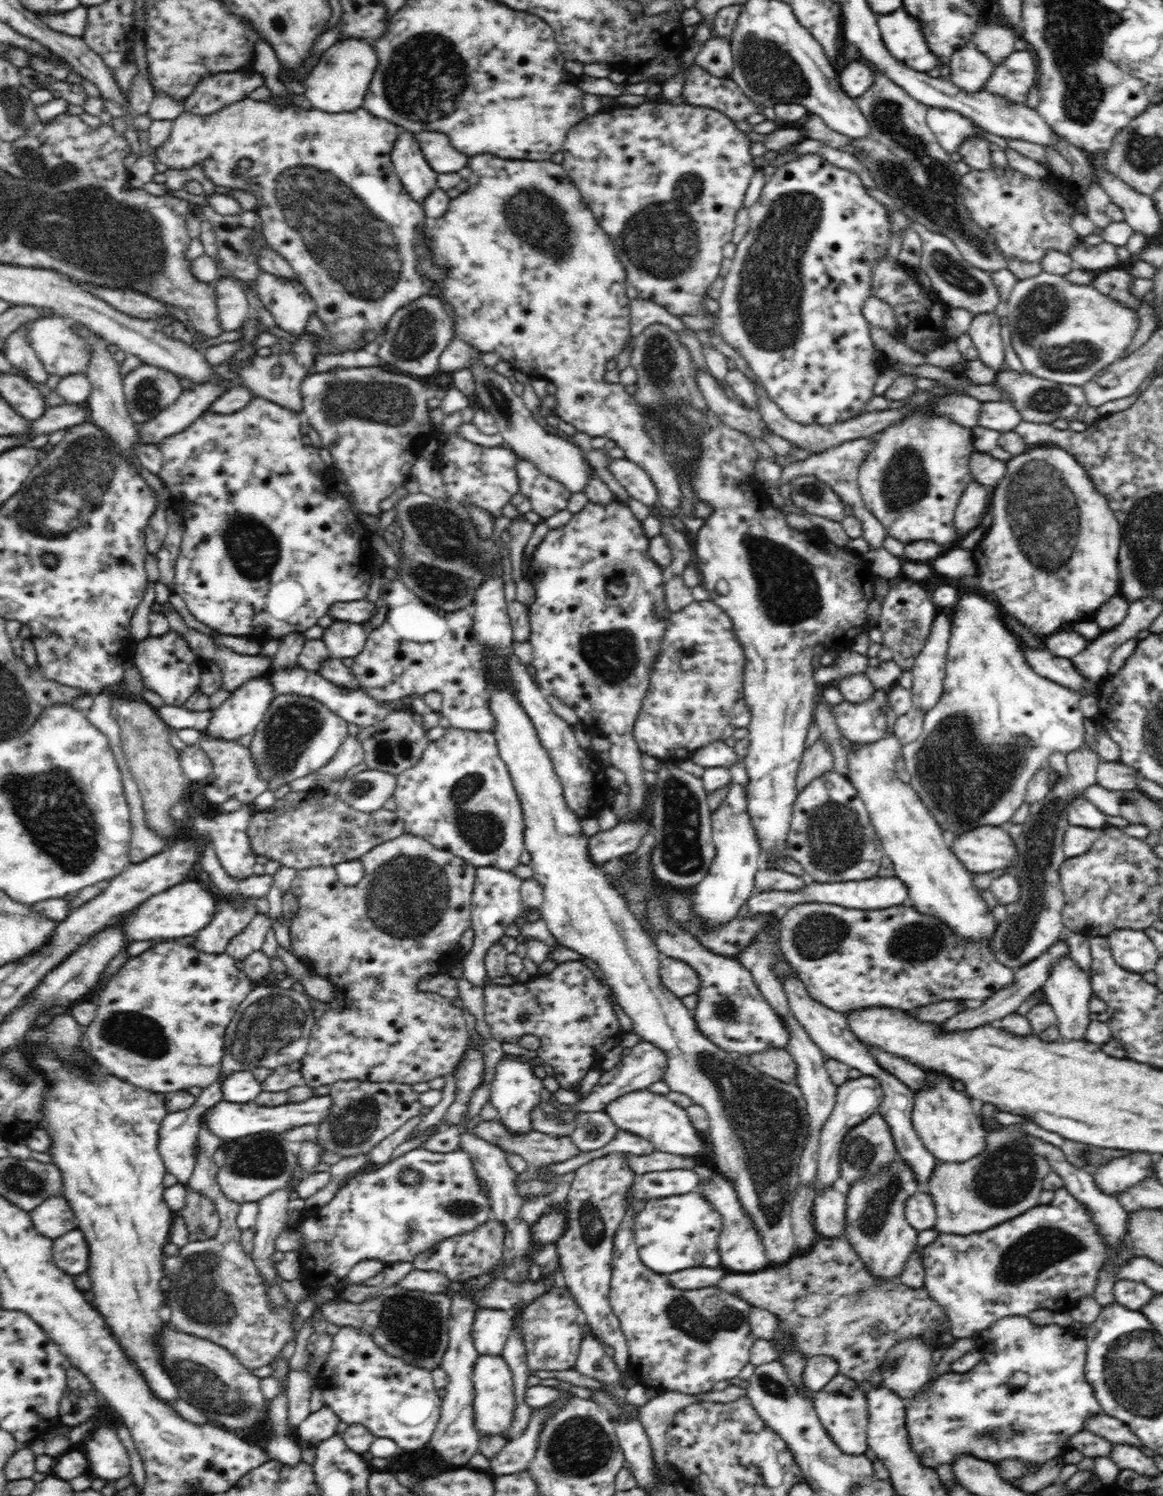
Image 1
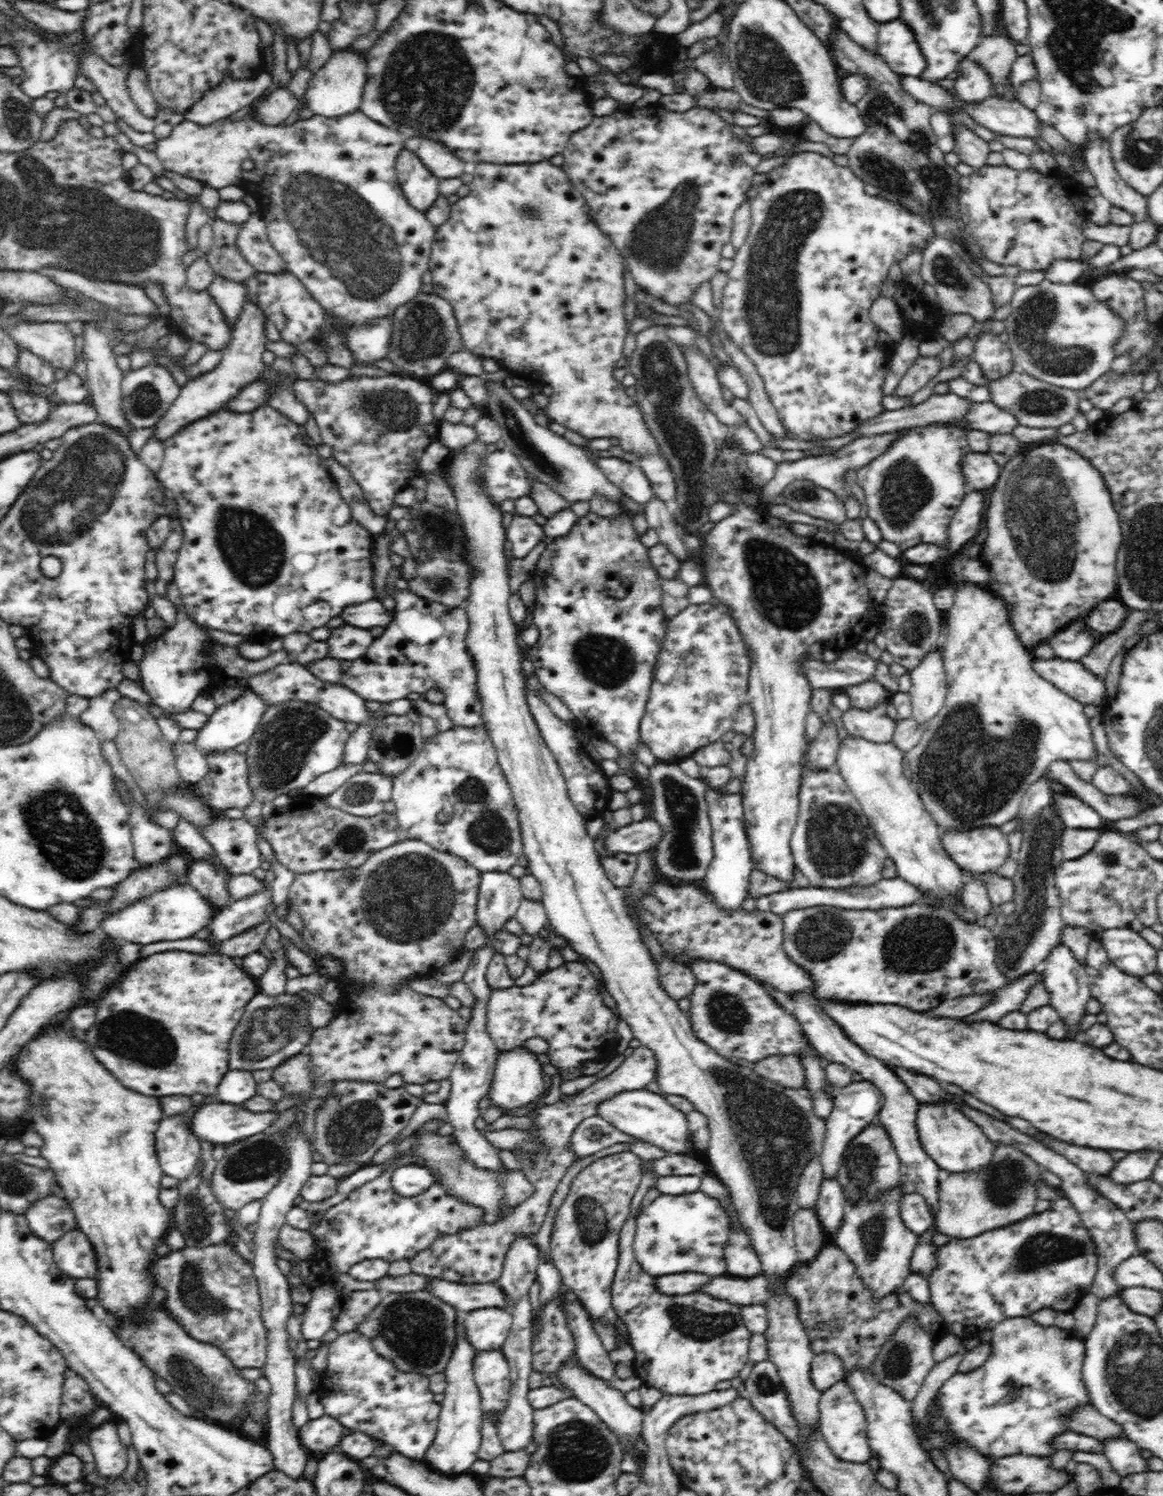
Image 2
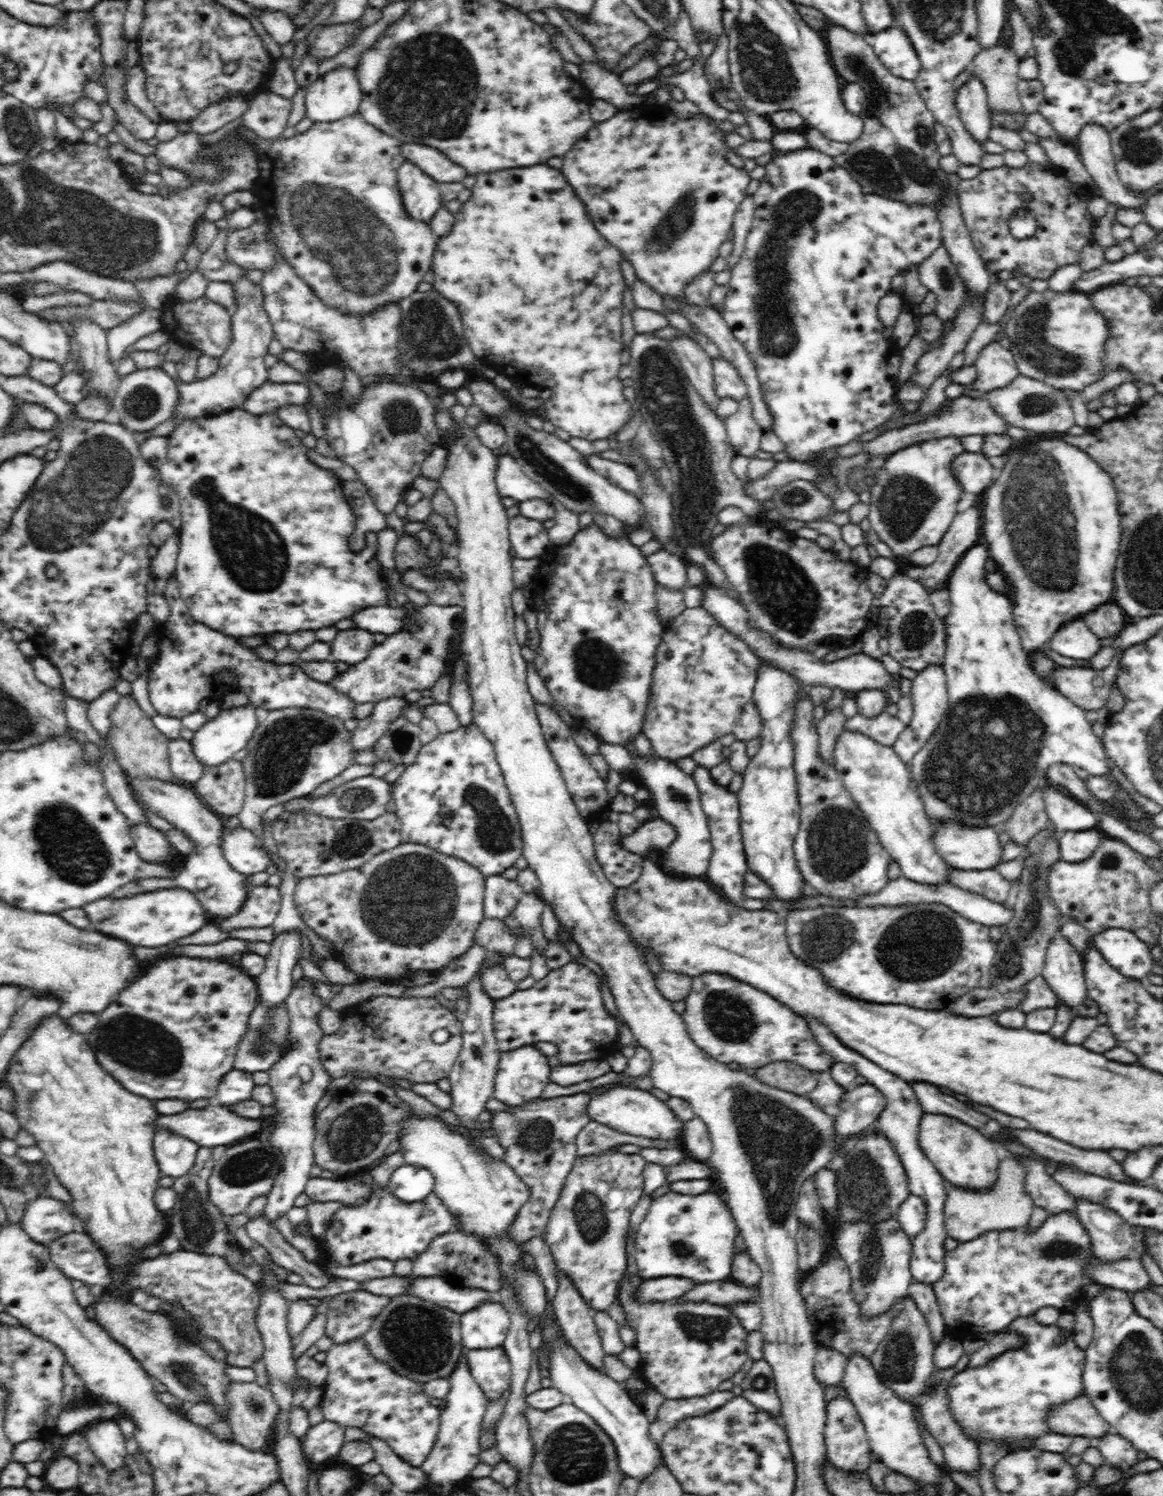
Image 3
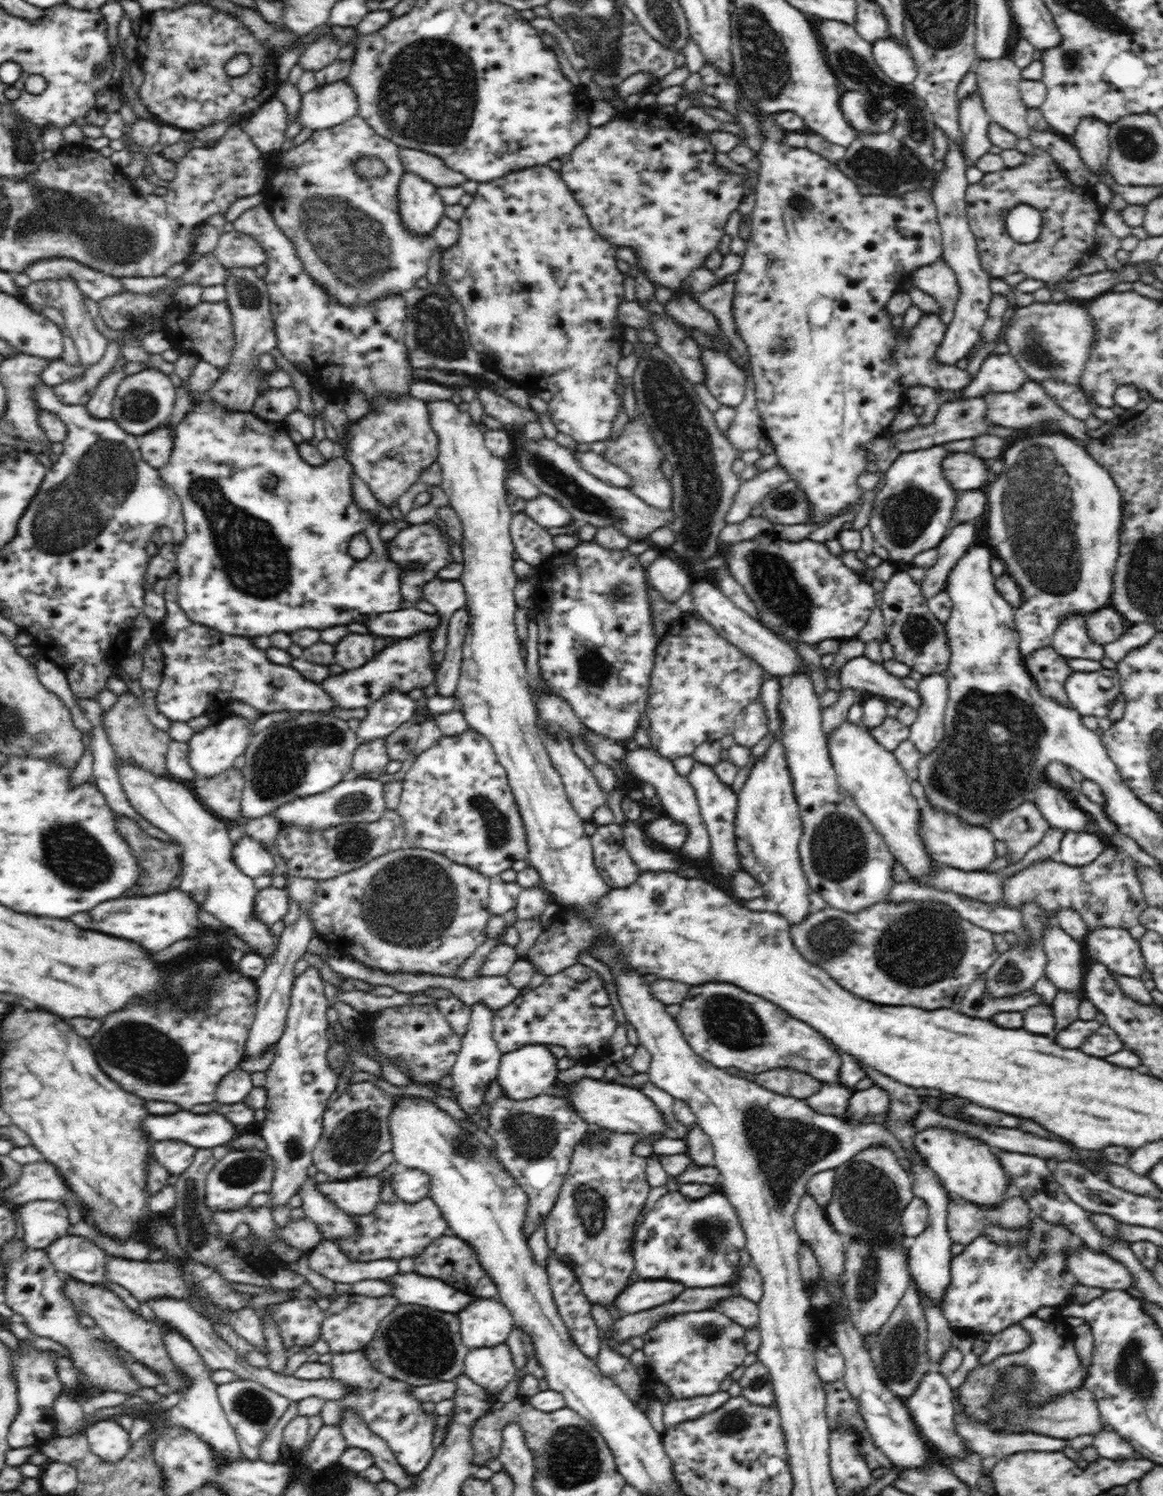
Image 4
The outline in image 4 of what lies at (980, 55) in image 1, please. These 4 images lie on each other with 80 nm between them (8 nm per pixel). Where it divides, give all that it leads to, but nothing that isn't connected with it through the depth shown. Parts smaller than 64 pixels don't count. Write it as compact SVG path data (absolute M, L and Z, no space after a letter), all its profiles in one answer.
M978 90L959 100L959 122L964 139L963 158L968 166L974 167L983 155L990 153L992 146L988 139L988 128L992 121L988 117Z

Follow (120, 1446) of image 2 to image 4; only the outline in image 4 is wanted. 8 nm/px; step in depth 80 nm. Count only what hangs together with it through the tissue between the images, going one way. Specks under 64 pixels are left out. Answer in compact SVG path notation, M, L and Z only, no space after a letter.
M108 1418L84 1430L91 1451L102 1460L115 1463L130 1450L130 1435L116 1420Z

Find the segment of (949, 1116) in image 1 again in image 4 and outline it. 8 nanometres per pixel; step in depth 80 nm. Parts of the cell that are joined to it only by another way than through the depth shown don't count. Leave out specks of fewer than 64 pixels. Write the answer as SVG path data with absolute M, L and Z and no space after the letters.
M947 1128L927 1129L914 1138L916 1150L926 1164L936 1173L941 1185L950 1195L979 1206L998 1206L1006 1200L1008 1178L992 1147L978 1139L970 1139L961 1132Z

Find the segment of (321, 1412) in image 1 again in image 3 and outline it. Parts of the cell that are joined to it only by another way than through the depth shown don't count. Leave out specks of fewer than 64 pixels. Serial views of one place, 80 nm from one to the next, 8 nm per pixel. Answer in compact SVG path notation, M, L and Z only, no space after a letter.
M324 1420L316 1426L310 1426L300 1441L310 1465L322 1466L338 1459L340 1449L346 1441L345 1427Z

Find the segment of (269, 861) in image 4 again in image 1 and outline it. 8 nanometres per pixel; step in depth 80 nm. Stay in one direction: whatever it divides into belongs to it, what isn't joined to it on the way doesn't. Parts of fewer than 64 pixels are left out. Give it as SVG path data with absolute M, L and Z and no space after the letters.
M252 802L250 804L242 804L241 808L231 813L221 812L212 818L206 818L200 824L205 829L199 832L199 836L207 836L209 844L214 849L218 861L222 864L222 868L229 876L237 880L244 880L248 876L253 876L254 864L256 864L257 854L250 847L250 837L248 837L248 824L250 824Z

